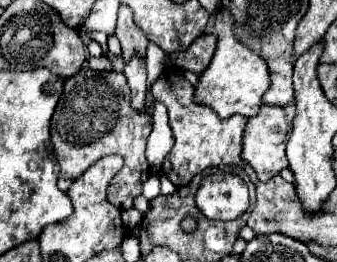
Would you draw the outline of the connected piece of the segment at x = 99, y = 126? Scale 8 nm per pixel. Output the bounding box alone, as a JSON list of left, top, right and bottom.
[50,68,154,210]

